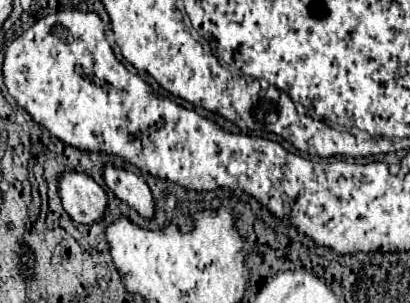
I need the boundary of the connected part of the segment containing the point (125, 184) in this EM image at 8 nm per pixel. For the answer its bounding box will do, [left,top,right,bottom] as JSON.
[102,165,154,217]

